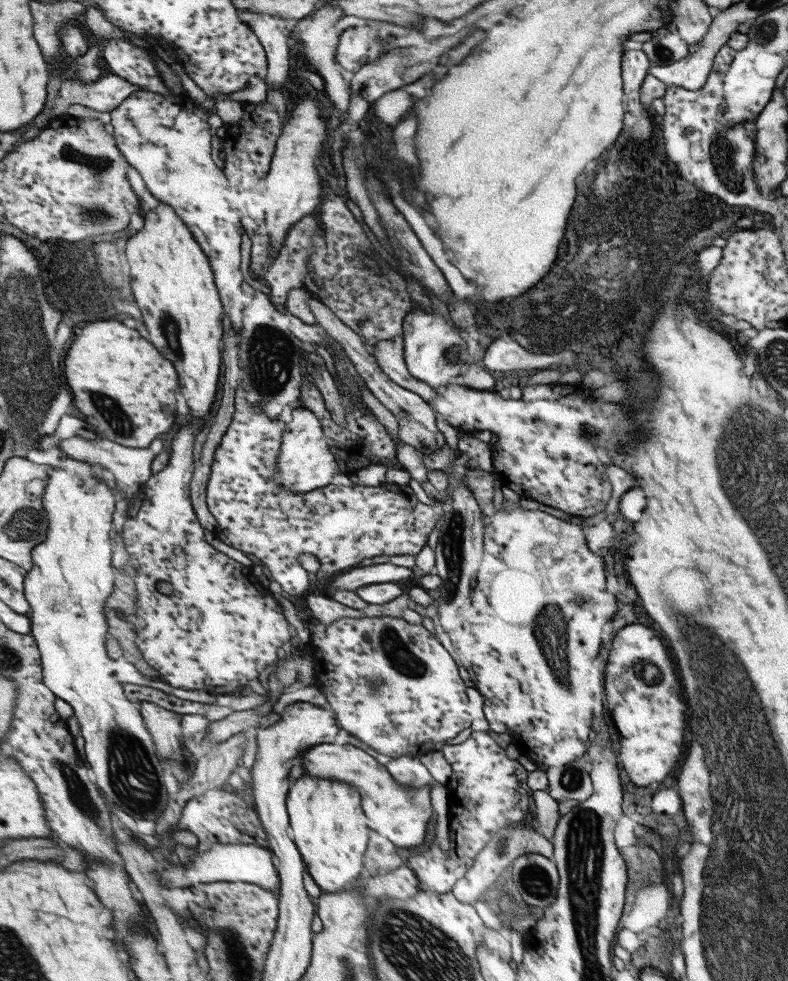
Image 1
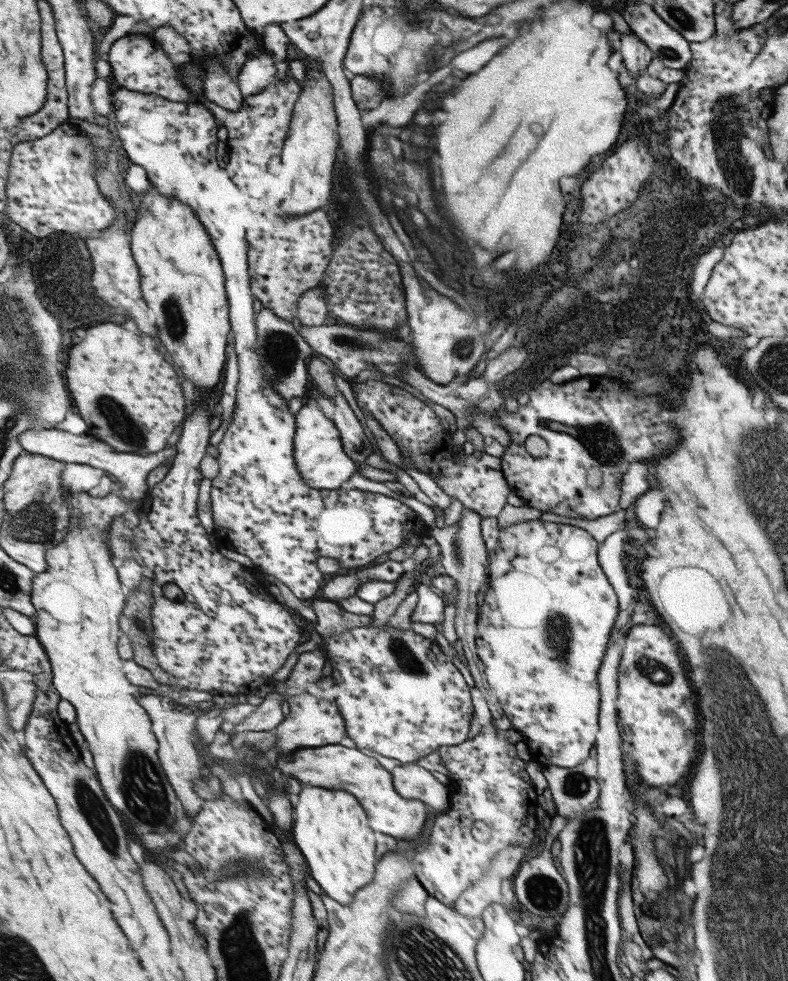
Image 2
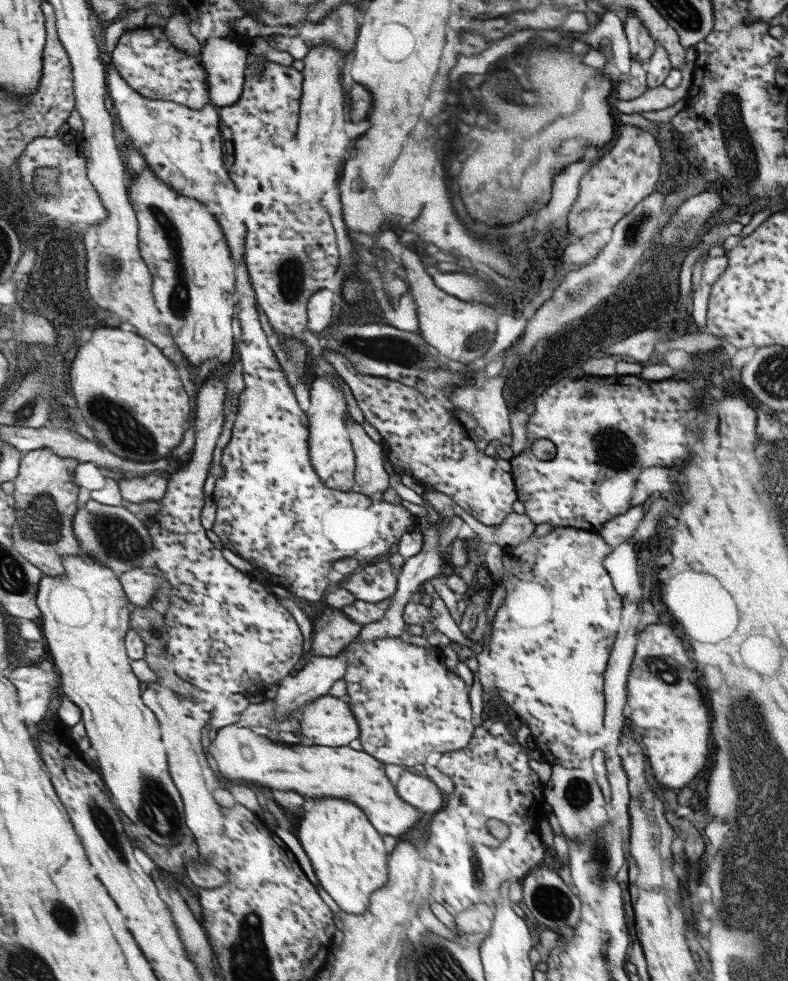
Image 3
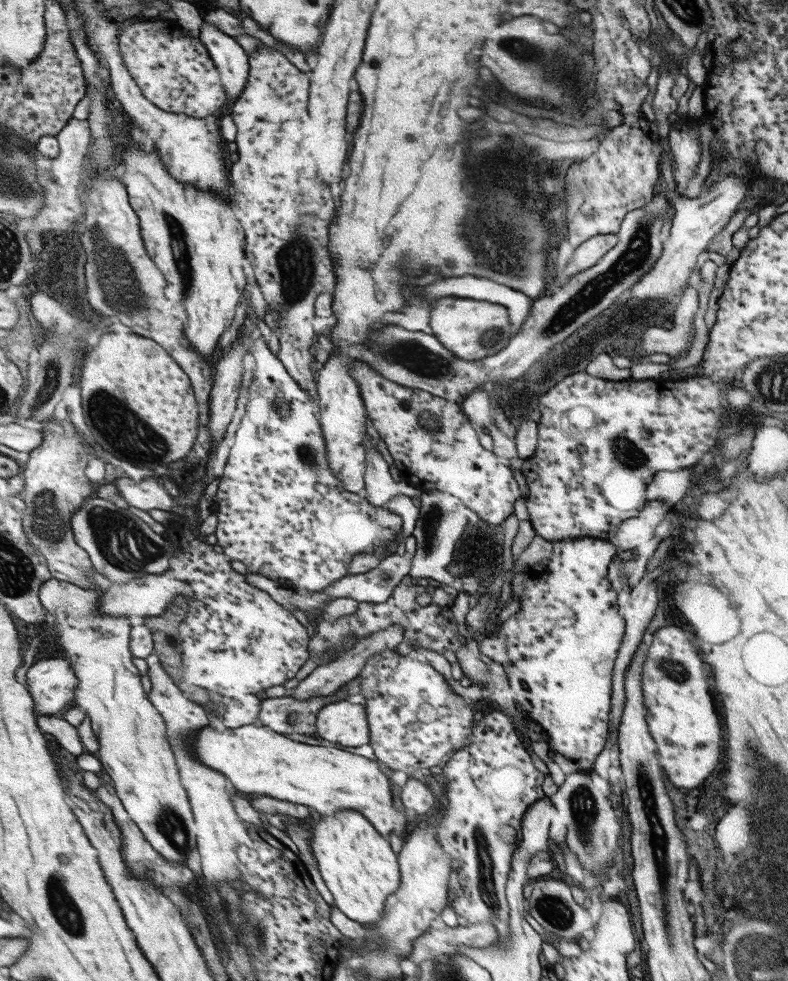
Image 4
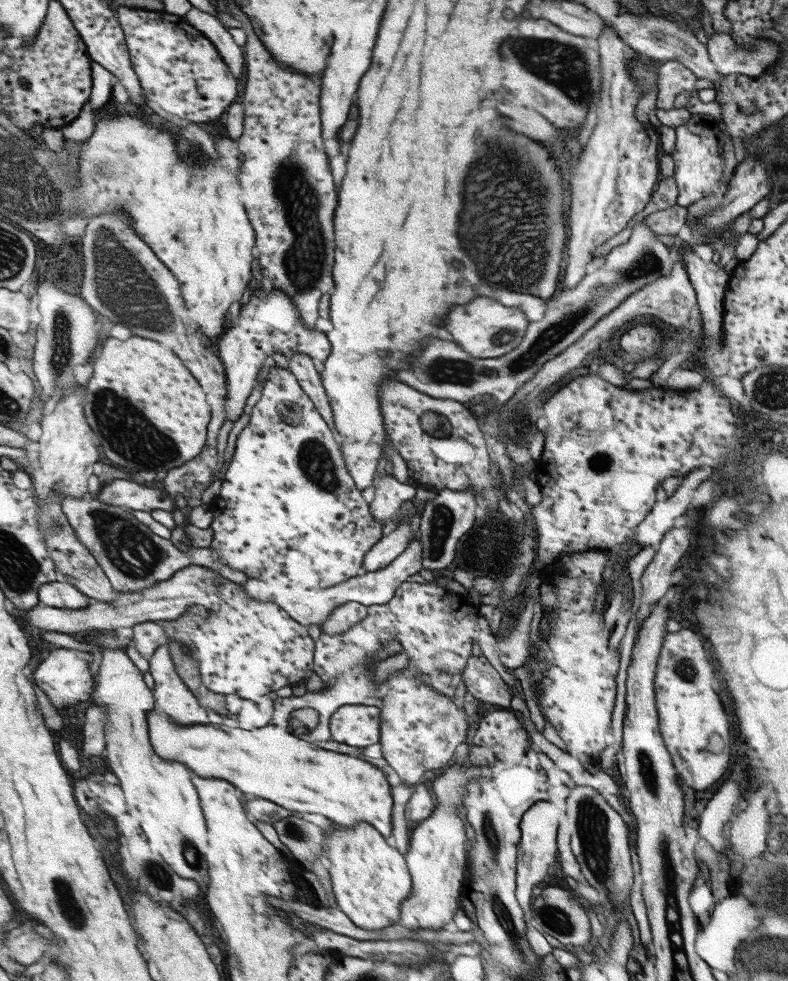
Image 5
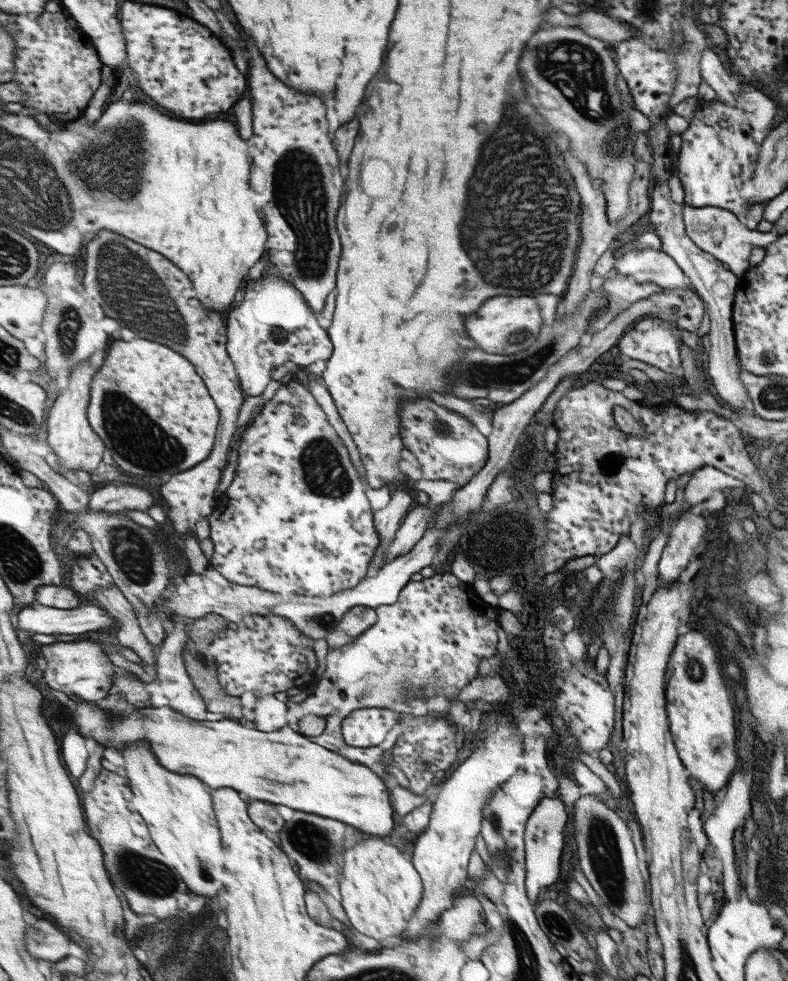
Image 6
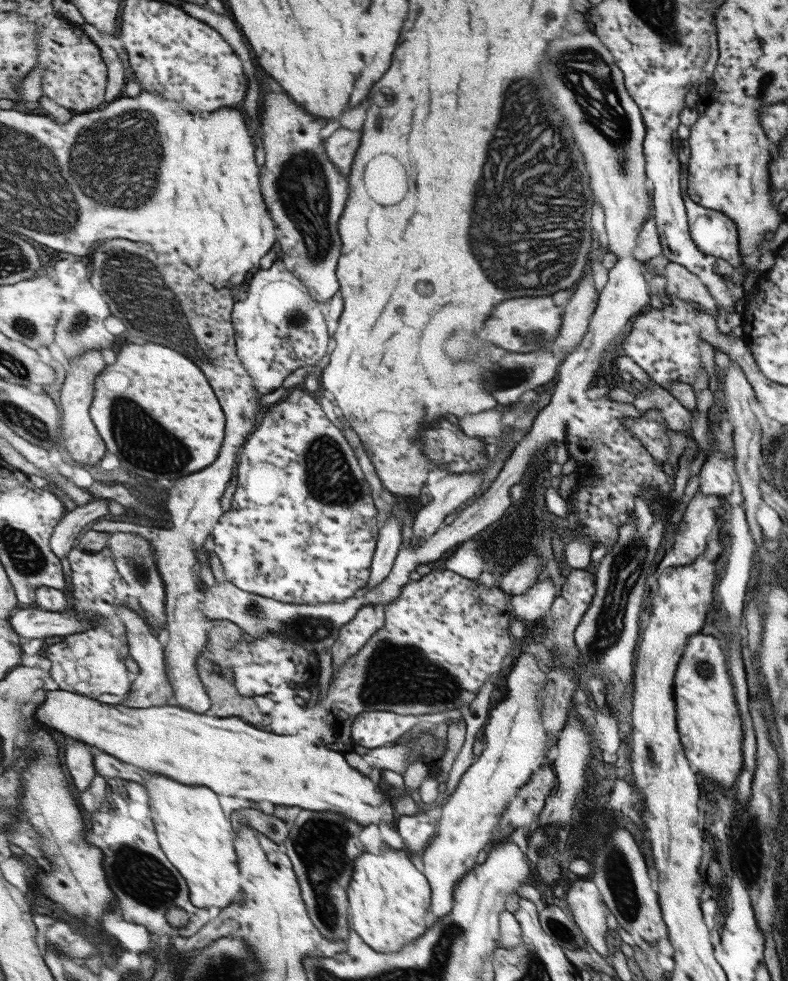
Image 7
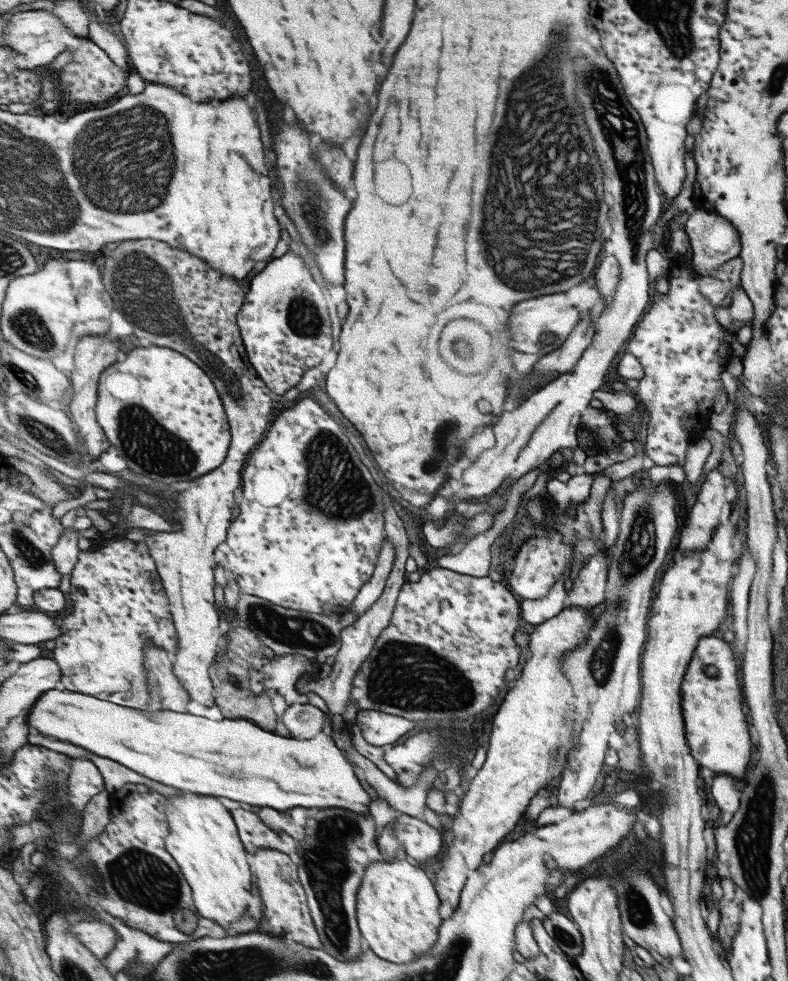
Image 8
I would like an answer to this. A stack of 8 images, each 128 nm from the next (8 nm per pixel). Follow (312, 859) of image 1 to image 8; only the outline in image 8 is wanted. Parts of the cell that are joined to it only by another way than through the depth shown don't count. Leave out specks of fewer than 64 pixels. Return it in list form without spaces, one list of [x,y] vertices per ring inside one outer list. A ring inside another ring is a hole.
[[[395,858],[373,862],[369,880],[365,880],[365,888],[361,888],[361,908],[357,908],[361,936],[365,936],[371,952],[393,964],[403,965],[432,950],[442,923],[437,912],[440,898],[433,885],[420,866],[415,868]]]

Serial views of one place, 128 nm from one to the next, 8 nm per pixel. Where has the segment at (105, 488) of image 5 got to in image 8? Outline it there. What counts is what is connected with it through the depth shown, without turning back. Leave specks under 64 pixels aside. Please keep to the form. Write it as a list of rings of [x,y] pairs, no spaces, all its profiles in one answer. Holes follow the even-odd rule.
[[[86,515],[85,517],[77,517],[73,526],[66,529],[60,538],[60,542],[52,550],[57,570],[62,575],[71,575],[77,566],[82,551],[79,546],[82,538],[79,535],[79,530],[85,530],[85,528],[91,528],[91,520]]]

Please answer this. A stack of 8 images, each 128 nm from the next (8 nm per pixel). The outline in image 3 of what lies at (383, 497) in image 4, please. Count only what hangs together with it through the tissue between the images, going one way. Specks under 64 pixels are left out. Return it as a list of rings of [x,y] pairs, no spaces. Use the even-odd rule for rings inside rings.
[[[349,418],[348,428],[352,434],[355,452],[355,481],[361,487],[361,492],[368,497],[379,497],[388,489],[389,474],[383,469],[384,445],[371,441],[361,425]]]

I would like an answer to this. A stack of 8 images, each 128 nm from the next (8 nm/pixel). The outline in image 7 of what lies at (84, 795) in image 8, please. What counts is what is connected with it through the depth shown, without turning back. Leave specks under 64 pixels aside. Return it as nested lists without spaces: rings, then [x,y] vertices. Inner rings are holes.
[[[77,742],[75,746],[69,746],[65,755],[65,765],[72,776],[74,785],[79,792],[85,792],[98,775],[94,757],[87,750],[89,746]]]

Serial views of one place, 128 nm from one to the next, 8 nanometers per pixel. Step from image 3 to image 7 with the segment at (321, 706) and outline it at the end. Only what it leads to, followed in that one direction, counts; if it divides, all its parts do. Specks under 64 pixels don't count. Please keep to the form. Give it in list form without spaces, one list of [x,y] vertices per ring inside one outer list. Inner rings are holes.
[[[363,711],[356,714],[352,724],[352,739],[355,745],[373,749],[396,744],[409,728],[417,724],[416,716],[385,711]]]

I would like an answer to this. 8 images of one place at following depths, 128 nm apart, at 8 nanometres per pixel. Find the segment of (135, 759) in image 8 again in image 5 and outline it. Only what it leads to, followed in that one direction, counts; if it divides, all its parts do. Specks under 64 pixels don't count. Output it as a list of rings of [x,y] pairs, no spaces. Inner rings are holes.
[[[157,708],[149,712],[148,723],[150,739],[157,755],[161,756],[161,759],[187,765],[198,776],[221,778],[241,788],[245,794],[273,800],[275,804],[287,810],[326,816],[340,826],[349,827],[356,822],[366,822],[381,836],[387,837],[392,834],[392,822],[389,822],[391,796],[383,770],[377,770],[371,764],[361,762],[359,758],[319,748],[317,744],[301,740],[300,736],[285,732],[283,728],[273,724],[263,726],[255,732],[243,728],[231,728],[225,724],[182,725]]]

